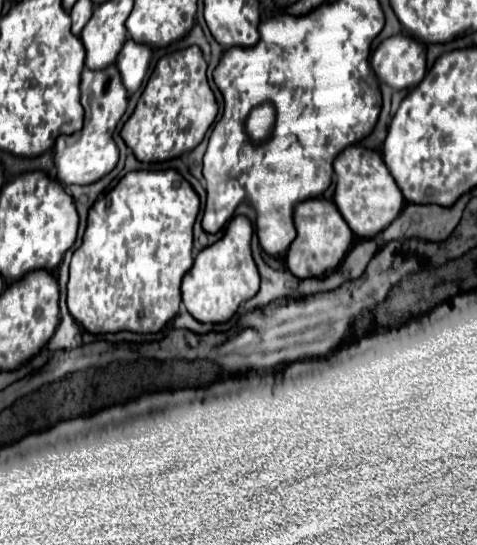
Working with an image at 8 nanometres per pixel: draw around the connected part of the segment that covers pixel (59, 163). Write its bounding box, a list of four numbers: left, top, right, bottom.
[55,65,127,185]

